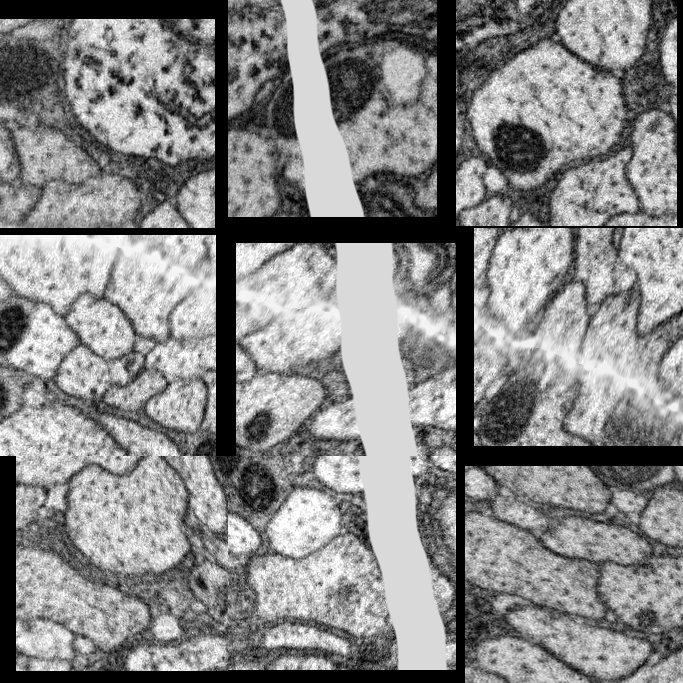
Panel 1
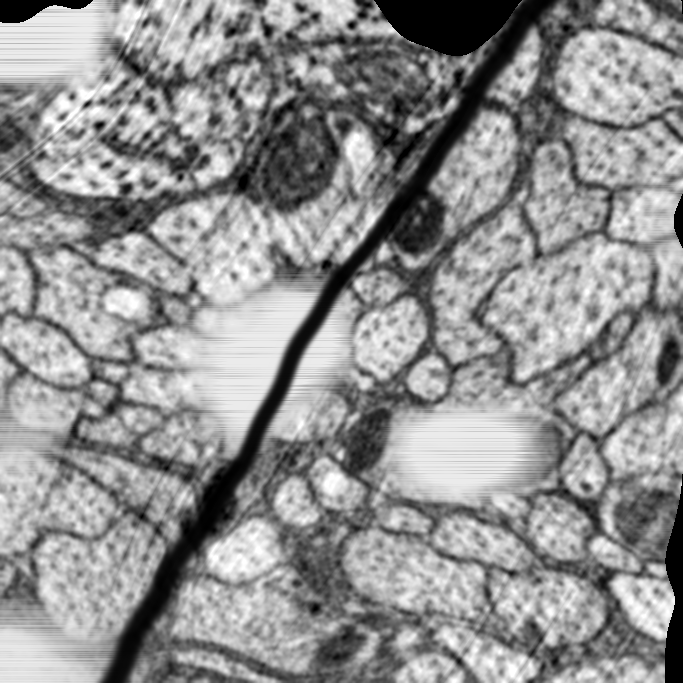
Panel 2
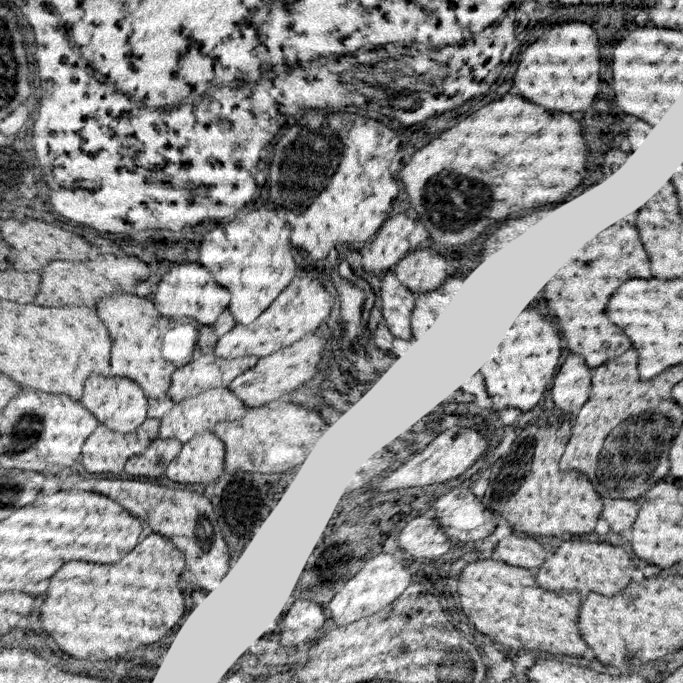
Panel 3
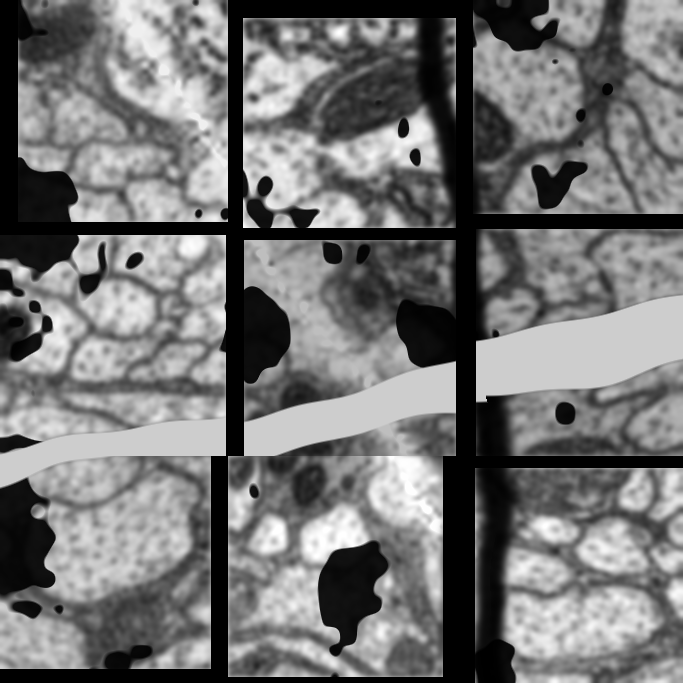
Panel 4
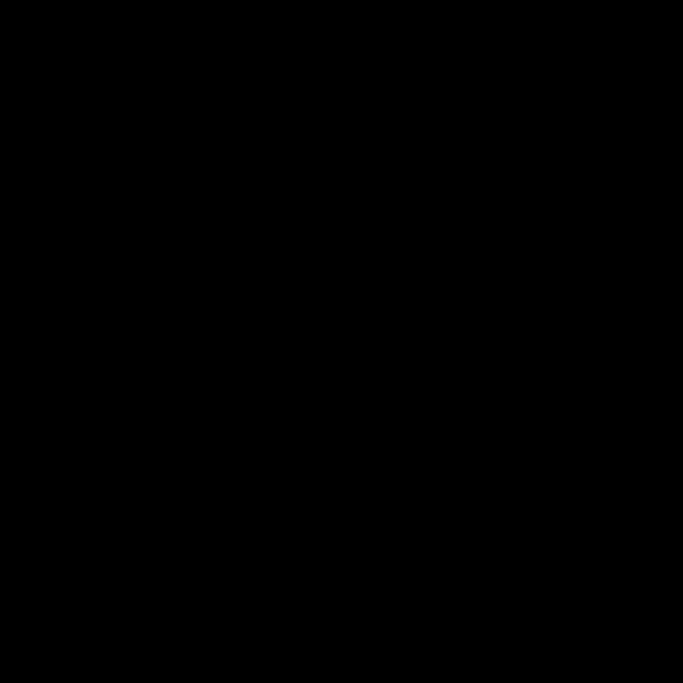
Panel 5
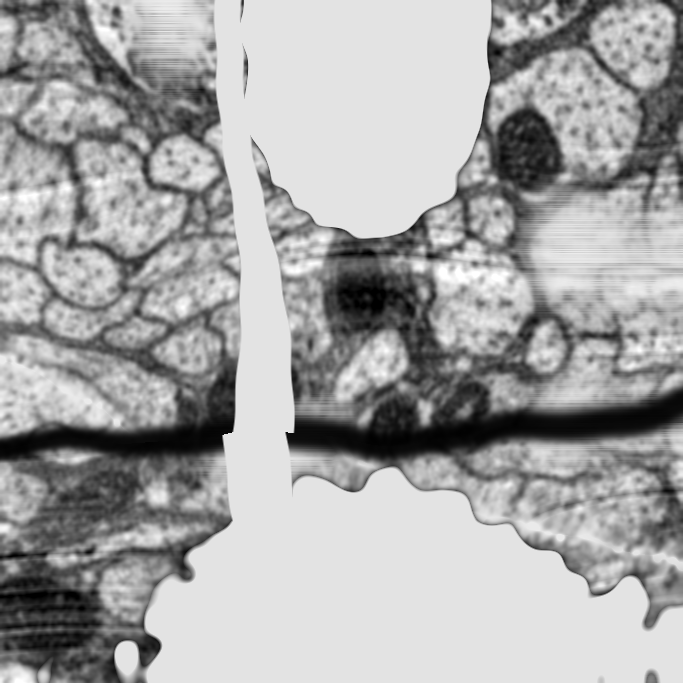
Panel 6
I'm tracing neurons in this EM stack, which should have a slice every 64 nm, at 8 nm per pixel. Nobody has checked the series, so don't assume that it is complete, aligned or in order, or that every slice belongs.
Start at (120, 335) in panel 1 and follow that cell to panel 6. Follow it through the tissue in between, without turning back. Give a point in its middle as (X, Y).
(87, 277)

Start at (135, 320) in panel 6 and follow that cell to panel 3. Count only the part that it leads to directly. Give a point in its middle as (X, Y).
(160, 455)

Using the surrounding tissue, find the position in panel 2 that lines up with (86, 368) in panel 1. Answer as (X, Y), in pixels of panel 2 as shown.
(43, 401)

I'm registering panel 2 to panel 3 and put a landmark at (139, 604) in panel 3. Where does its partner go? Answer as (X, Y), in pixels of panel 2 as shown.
(121, 589)

